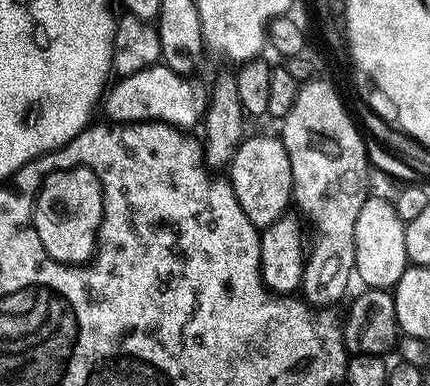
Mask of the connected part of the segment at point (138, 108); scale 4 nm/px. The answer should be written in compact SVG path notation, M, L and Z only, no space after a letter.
M157 64L134 76L120 78L106 96L109 119L112 122L169 122L172 126L192 128L197 125L196 94L187 77L175 74L170 67Z

